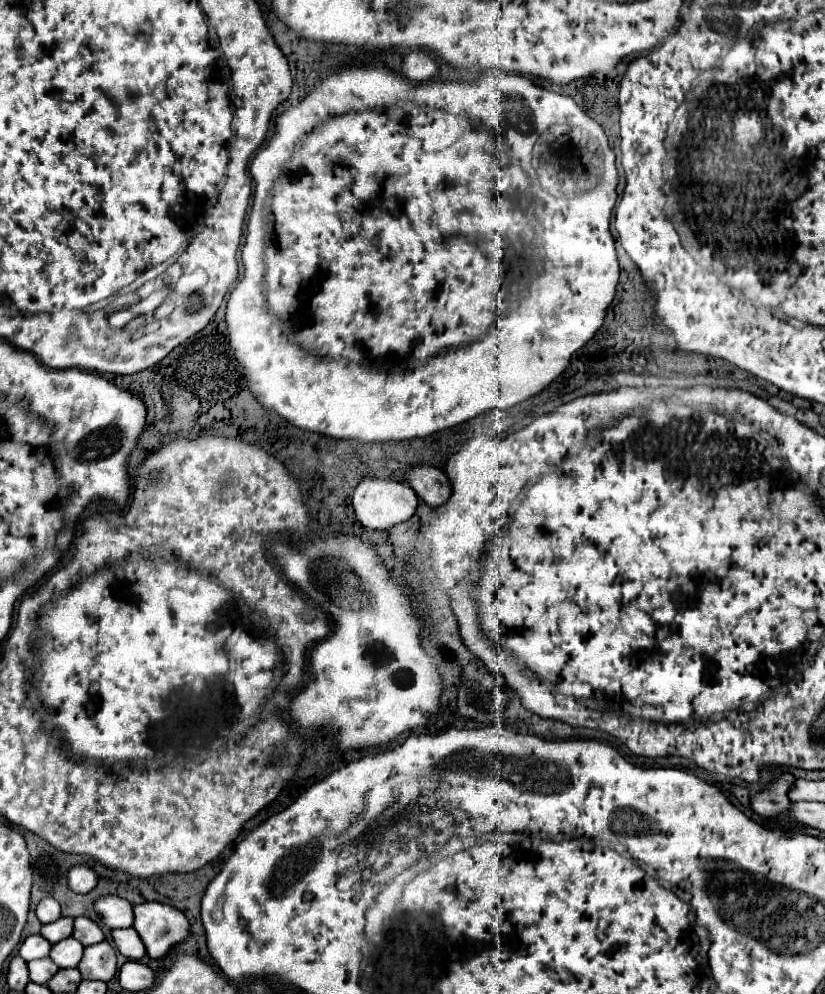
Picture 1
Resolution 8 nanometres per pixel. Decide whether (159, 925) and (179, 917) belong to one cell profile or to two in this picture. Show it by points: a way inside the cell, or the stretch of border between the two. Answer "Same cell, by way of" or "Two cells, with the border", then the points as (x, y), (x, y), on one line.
Same cell, by way of (161, 913)

